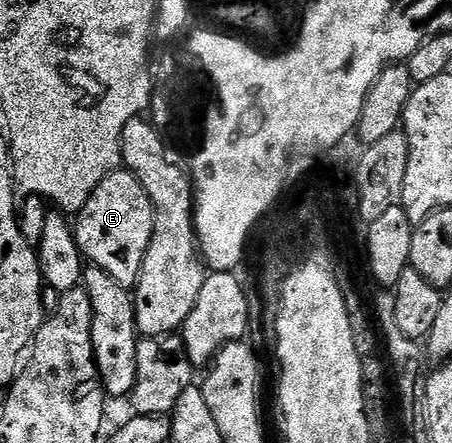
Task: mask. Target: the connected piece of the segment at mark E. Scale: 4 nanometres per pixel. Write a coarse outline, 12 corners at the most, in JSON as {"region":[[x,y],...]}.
{"region":[[120,169],[77,212],[75,243],[126,289],[153,237],[153,201]]}

